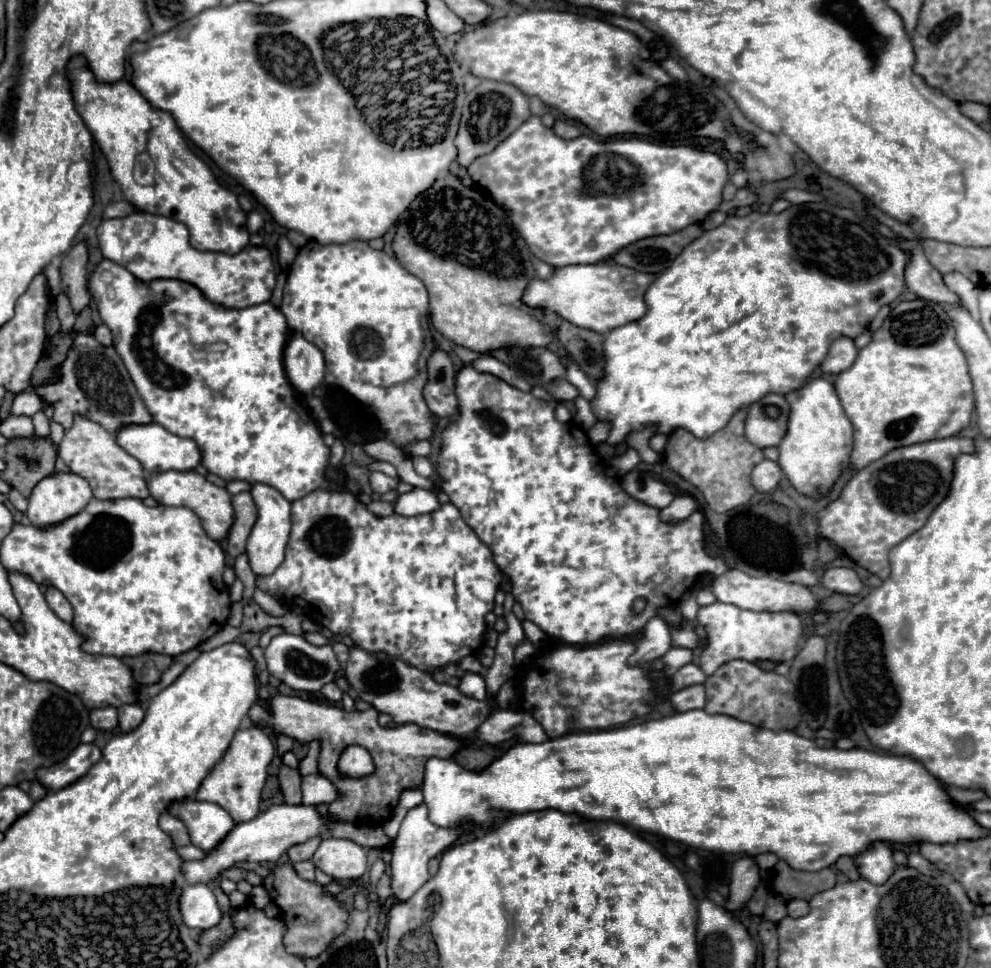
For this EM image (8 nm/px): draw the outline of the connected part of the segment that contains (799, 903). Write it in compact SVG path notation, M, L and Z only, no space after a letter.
M791 900L787 904L787 908L789 908L791 918L801 918L801 916L805 916L809 912L809 904L805 900Z

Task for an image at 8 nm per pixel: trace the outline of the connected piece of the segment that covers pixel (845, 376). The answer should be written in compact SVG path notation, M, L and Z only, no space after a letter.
M911 300L897 304L855 364L841 372L835 390L855 428L851 466L861 470L893 448L957 436L969 426L975 394L967 360L955 340L945 306Z

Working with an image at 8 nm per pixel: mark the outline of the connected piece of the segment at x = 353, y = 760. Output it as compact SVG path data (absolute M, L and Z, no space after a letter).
M347 746L339 754L337 770L343 778L365 778L375 770L375 762L371 754L363 746Z

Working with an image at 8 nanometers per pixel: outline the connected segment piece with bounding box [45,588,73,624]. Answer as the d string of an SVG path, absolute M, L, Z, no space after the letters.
M47 588L45 598L47 598L49 608L51 608L63 622L67 622L67 624L73 622L73 608L71 608L71 604L67 602L67 598L65 598L57 588Z

